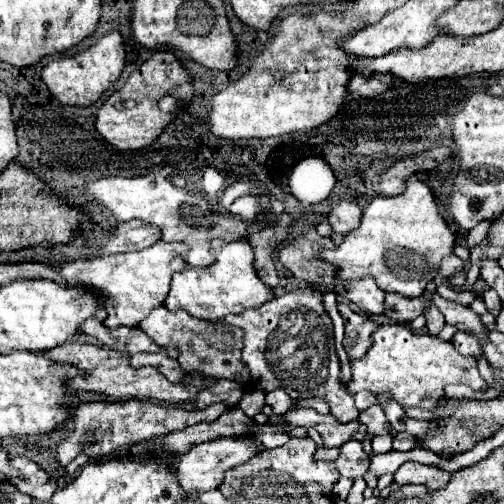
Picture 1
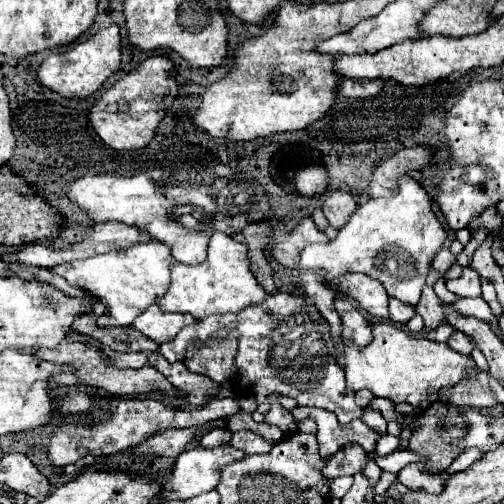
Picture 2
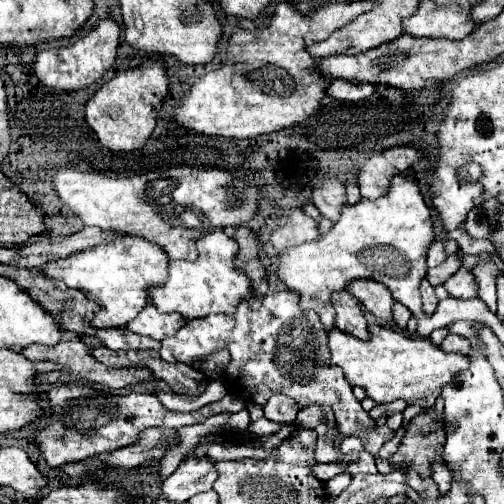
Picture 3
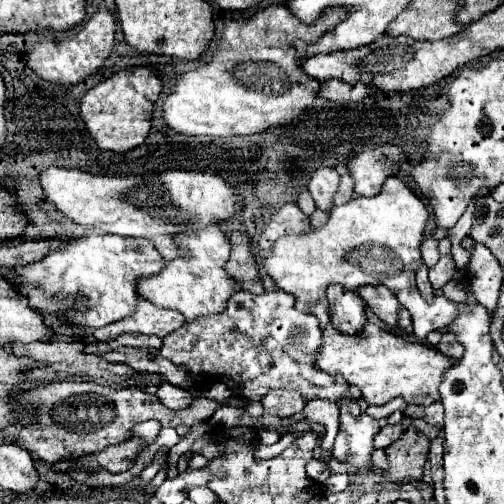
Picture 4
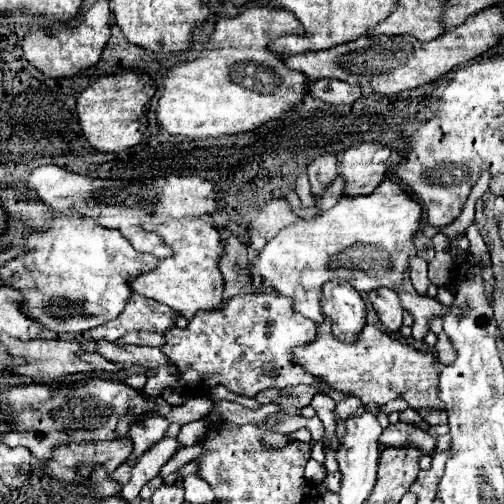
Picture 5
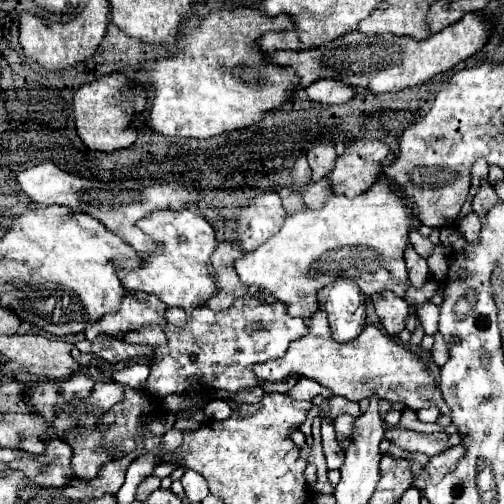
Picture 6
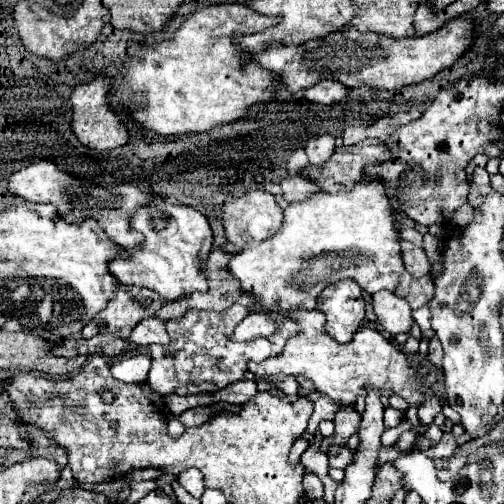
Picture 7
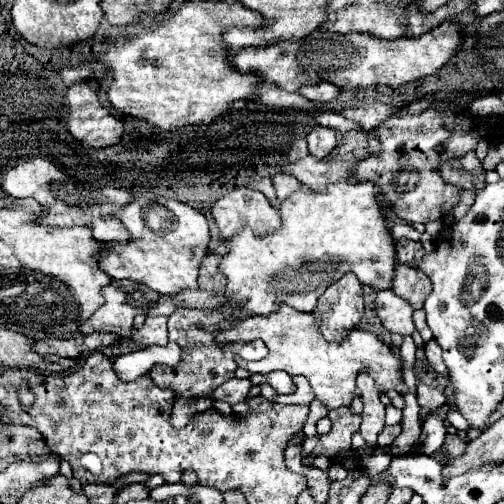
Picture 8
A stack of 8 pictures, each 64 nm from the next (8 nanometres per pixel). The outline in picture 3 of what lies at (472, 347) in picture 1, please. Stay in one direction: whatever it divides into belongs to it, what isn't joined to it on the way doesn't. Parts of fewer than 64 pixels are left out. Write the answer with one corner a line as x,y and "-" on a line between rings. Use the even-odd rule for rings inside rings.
448,334
448,336
442,340
440,348
442,348
444,352
458,352
458,354
464,354
464,356
468,356
468,350
470,350
468,340
462,338
462,336
458,336
458,334

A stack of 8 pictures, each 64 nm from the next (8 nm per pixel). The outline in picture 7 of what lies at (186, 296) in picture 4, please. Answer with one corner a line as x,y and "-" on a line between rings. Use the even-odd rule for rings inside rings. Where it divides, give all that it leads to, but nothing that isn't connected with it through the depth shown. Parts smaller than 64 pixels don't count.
158,198
156,206
138,206
130,218
130,228
144,234
144,242
136,248
122,248
114,260
108,262
110,274
124,284
146,286
160,294
162,300
178,300
194,290
208,290
202,266
212,250
212,230
204,214
190,206
170,204

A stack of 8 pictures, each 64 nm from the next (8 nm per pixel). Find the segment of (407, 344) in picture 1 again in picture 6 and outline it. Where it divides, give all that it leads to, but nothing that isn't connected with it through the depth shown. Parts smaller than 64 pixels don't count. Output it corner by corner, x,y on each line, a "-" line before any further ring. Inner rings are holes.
322,310
306,318
306,326
308,326
306,336
290,342
290,348
284,358
258,364
258,370
254,370
254,374
260,380
276,382
294,372
316,380
318,384
328,388
334,396
342,396
352,402
370,398
374,394
390,402
402,402
412,410
420,410
420,408
428,408
430,404
436,404
442,414
450,414
450,408
438,396
436,382
432,374
426,370
426,364
416,354
412,354
406,346
400,346
390,336
382,334
376,326
366,326
360,332
360,336
356,336
348,344
338,344
330,336
328,318

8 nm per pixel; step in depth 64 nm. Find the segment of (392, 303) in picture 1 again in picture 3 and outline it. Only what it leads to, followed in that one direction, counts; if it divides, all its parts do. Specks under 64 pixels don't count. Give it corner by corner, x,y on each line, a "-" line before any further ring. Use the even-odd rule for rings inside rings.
396,302
396,304
394,304
394,322
396,322
400,328
406,328
406,324
408,324
410,318
412,318
410,310
408,310
404,304

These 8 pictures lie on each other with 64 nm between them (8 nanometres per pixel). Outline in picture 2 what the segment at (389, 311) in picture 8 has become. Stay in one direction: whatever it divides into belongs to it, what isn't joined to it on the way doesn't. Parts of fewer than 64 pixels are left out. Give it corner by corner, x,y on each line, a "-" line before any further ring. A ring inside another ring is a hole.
346,276
338,282
340,294
354,298
368,314
388,318
388,292
386,288
368,276

